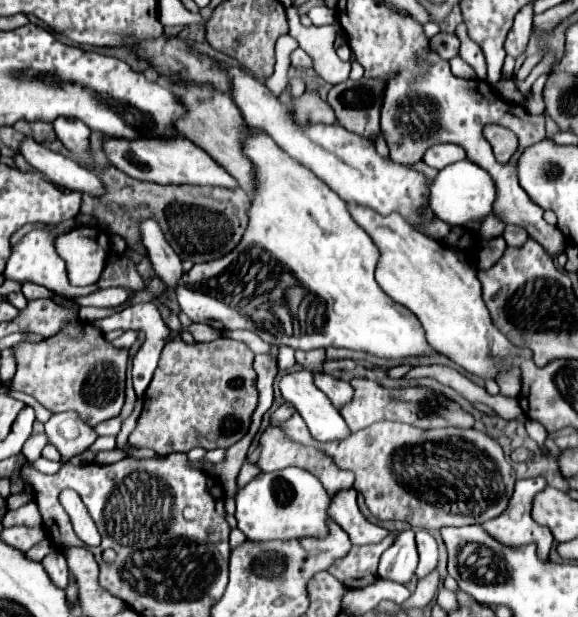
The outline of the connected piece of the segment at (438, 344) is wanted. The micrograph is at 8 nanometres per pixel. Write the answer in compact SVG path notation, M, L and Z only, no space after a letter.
M354 202L348 204L348 212L366 230L380 252L376 282L394 302L408 306L416 314L432 348L484 380L496 378L496 372L502 368L530 358L530 350L510 344L510 340L492 324L474 266L460 262L458 256L440 242L436 244L436 240L420 234L400 214L382 216Z

